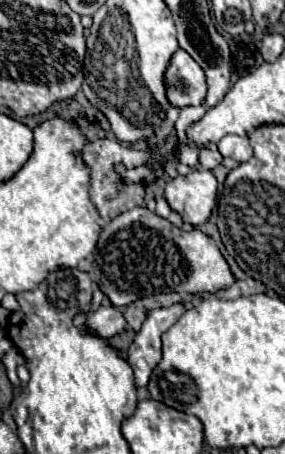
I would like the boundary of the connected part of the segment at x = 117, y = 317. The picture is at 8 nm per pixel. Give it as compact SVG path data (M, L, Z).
M100 306L94 314L88 316L84 328L100 338L112 338L114 334L120 334L126 330L126 320L122 318L122 312L114 306Z

